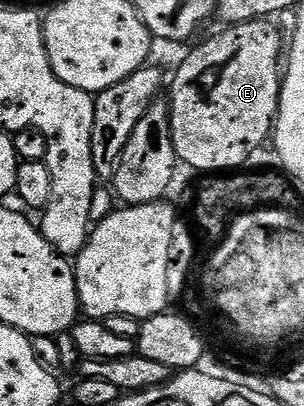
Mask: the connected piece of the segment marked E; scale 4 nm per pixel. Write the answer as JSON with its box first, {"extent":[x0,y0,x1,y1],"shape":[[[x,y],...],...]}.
{"extent":[169,18,285,174],"shape":[[[264,18],[262,20],[250,20],[247,23],[232,25],[222,29],[223,32],[211,37],[209,40],[201,43],[193,49],[179,64],[179,69],[175,72],[175,77],[170,77],[169,90],[171,86],[171,100],[169,107],[171,109],[171,133],[173,134],[173,146],[175,155],[180,161],[183,160],[191,168],[196,168],[199,174],[218,174],[228,170],[239,170],[244,167],[243,164],[263,143],[268,143],[275,127],[275,117],[279,115],[279,89],[281,87],[281,59],[285,48],[285,38],[283,40],[280,30],[274,25],[275,22]]]}

